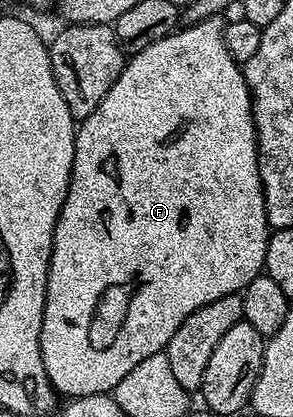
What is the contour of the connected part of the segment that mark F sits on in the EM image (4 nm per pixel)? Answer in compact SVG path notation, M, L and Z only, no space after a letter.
M221 16L206 17L203 21L195 21L185 27L169 33L164 39L156 39L152 47L144 47L144 51L133 54L123 64L122 73L116 83L112 83L108 95L100 99L92 115L81 118L74 134L72 175L52 239L46 302L40 327L46 374L55 394L62 396L63 393L66 399L113 394L120 379L124 379L124 375L128 375L136 363L144 363L148 355L165 350L168 339L176 335L176 327L180 327L180 323L184 323L192 311L213 303L215 299L224 299L224 295L241 294L246 285L252 283L252 279L259 277L266 264L266 244L272 230L266 224L266 200L258 166L254 103L243 66L228 51Z

